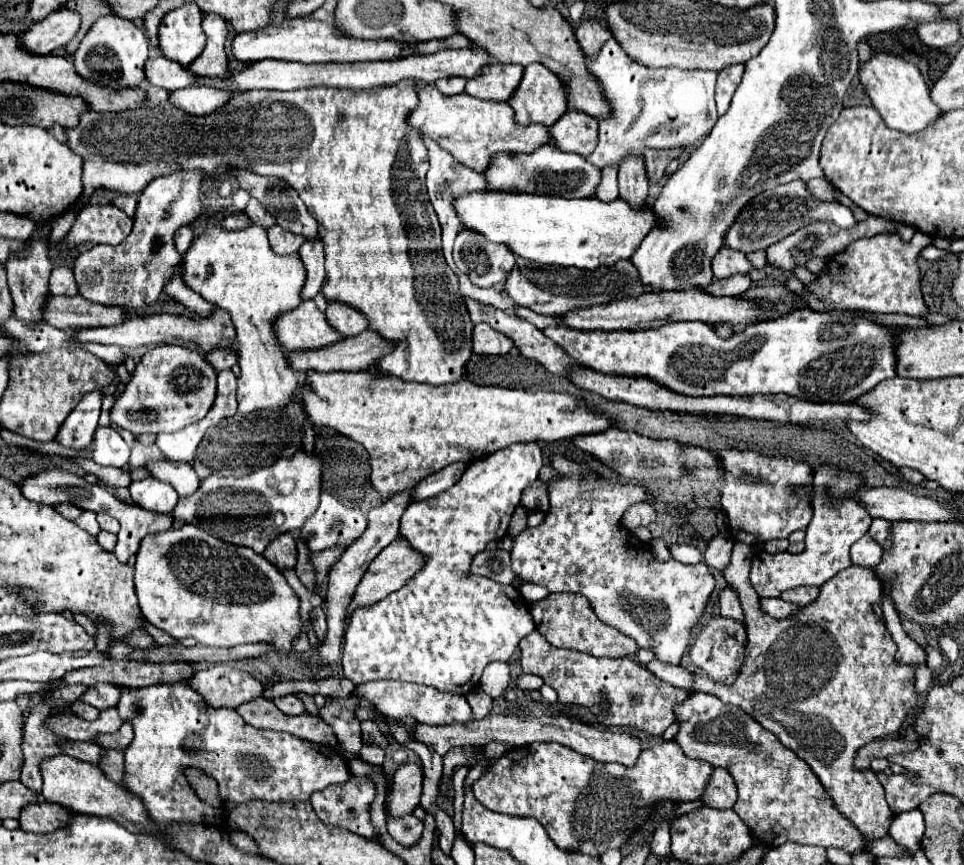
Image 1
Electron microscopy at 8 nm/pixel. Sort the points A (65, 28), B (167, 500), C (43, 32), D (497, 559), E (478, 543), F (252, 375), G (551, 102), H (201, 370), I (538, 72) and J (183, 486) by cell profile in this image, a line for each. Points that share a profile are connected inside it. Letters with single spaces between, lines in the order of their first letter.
A C
B
D
E
F
G I
H
J

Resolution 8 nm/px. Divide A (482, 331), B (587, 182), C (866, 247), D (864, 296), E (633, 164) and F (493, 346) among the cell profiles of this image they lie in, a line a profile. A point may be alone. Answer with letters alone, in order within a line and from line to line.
A F
B
C D
E

